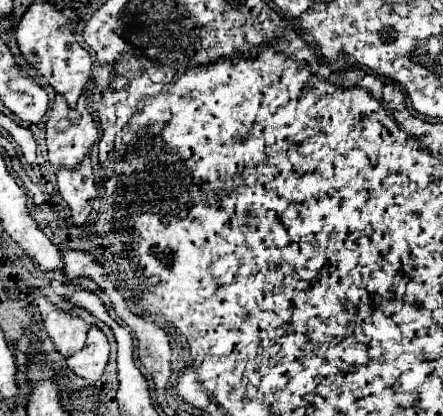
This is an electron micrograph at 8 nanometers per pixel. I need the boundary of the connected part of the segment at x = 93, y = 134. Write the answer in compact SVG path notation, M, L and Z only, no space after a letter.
M83 93L77 101L75 107L69 107L69 103L65 101L63 95L57 95L49 117L45 121L45 133L47 133L47 149L49 149L49 161L53 163L55 171L59 167L75 167L81 157L87 155L87 151L91 149L91 145L97 141L99 137L99 129L97 129L97 121L89 111L89 97Z

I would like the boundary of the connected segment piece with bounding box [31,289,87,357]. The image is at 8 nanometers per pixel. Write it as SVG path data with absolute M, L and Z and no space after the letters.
M33 289L31 293L39 305L39 313L43 317L47 335L53 341L55 349L63 357L69 357L75 351L79 351L85 345L87 323L69 311L61 311L57 305L49 301L47 295L43 295L41 289Z

